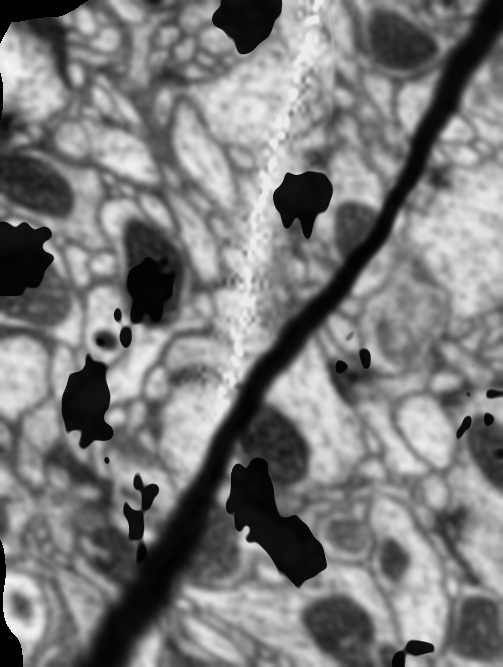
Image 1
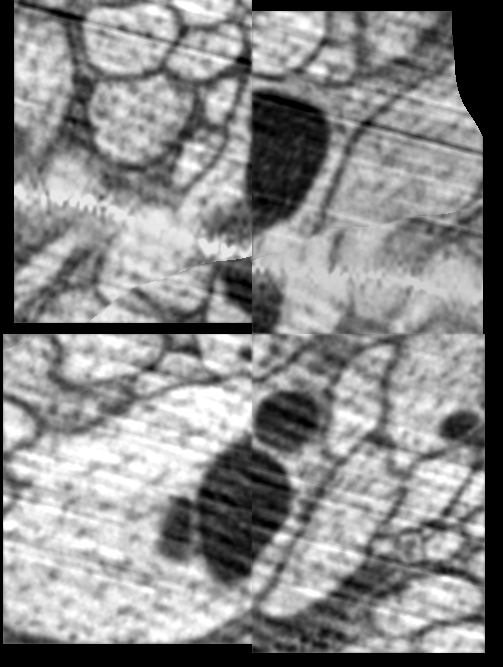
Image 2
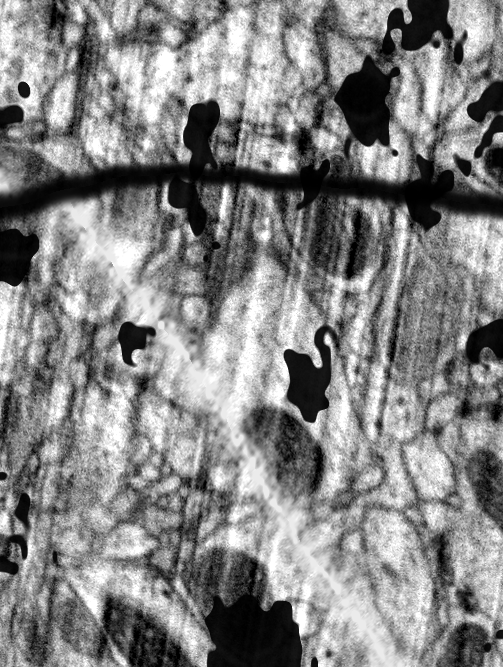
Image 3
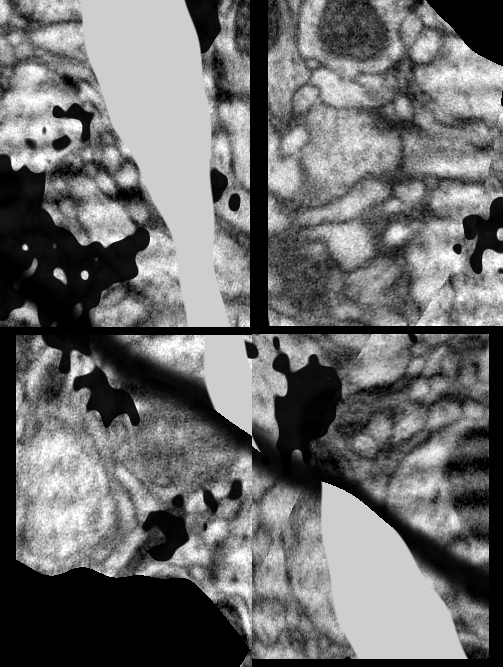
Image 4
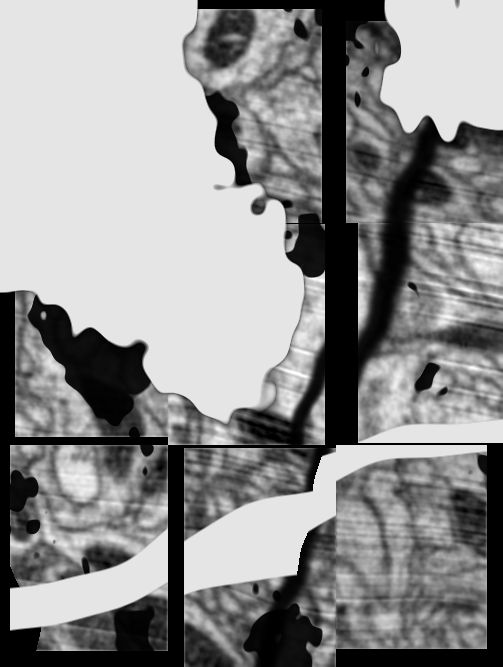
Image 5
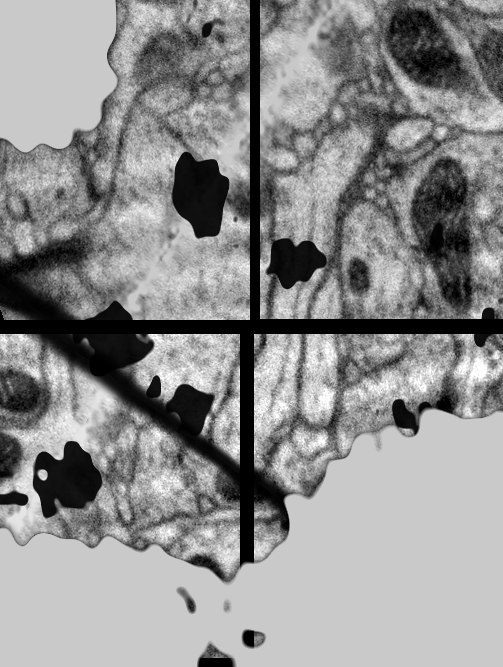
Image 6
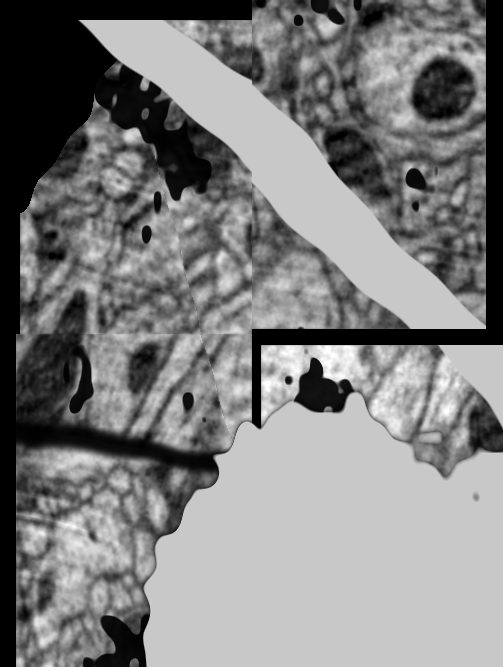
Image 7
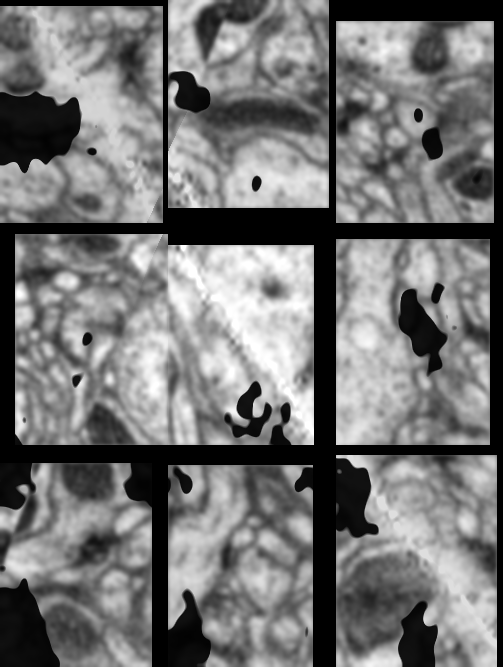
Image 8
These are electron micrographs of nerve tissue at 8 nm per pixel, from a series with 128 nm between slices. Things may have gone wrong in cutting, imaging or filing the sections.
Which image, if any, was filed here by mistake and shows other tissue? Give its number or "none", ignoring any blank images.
2

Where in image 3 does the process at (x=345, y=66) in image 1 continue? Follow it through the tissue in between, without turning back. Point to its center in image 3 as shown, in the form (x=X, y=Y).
(x=302, y=45)

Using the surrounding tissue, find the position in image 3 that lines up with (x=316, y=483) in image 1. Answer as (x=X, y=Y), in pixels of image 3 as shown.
(x=325, y=508)

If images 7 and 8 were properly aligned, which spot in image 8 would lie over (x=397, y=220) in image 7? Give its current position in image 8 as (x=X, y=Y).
(x=298, y=119)

